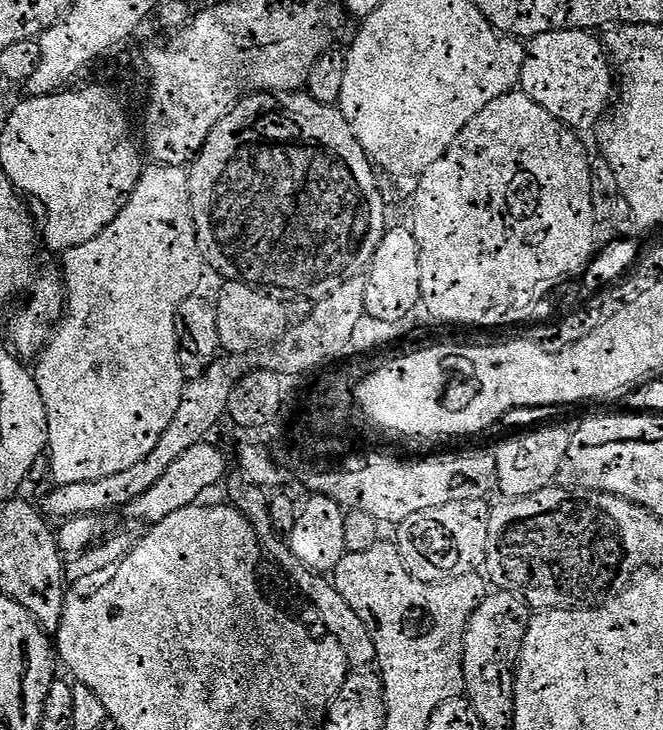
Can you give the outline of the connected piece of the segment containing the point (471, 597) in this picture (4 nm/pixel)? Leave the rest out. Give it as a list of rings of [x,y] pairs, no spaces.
[[[395,543],[372,544],[361,552],[349,550],[344,553],[342,562],[338,562],[334,573],[334,583],[342,598],[356,611],[359,618],[370,630],[370,638],[374,638],[376,664],[379,665],[392,654],[392,666],[404,670],[406,684],[412,690],[432,690],[436,694],[432,700],[436,705],[450,702],[450,698],[464,696],[464,631],[468,629],[470,618],[476,607],[484,601],[486,580],[483,575],[468,572],[453,580],[443,580],[437,584],[427,584],[416,580],[404,568],[402,554]]]

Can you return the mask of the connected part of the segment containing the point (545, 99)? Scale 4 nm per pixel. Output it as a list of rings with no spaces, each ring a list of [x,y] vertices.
[[[564,28],[560,32],[547,32],[546,34],[538,34],[537,36],[533,36],[527,41],[526,44],[524,61],[522,62],[522,74],[520,75],[520,83],[518,85],[519,91],[525,92],[530,98],[534,98],[534,102],[538,102],[538,106],[542,106],[542,110],[546,110],[553,116],[553,118],[555,118],[555,120],[560,120],[562,123],[567,124],[568,127],[573,130],[581,130],[580,128],[589,128],[589,130],[595,129],[609,111],[610,101],[614,96],[614,88],[612,92],[612,72],[614,76],[614,68],[610,63],[609,53],[606,51],[601,37],[599,40],[599,38],[596,36],[599,35],[593,34],[588,30],[581,30],[578,28]]]

